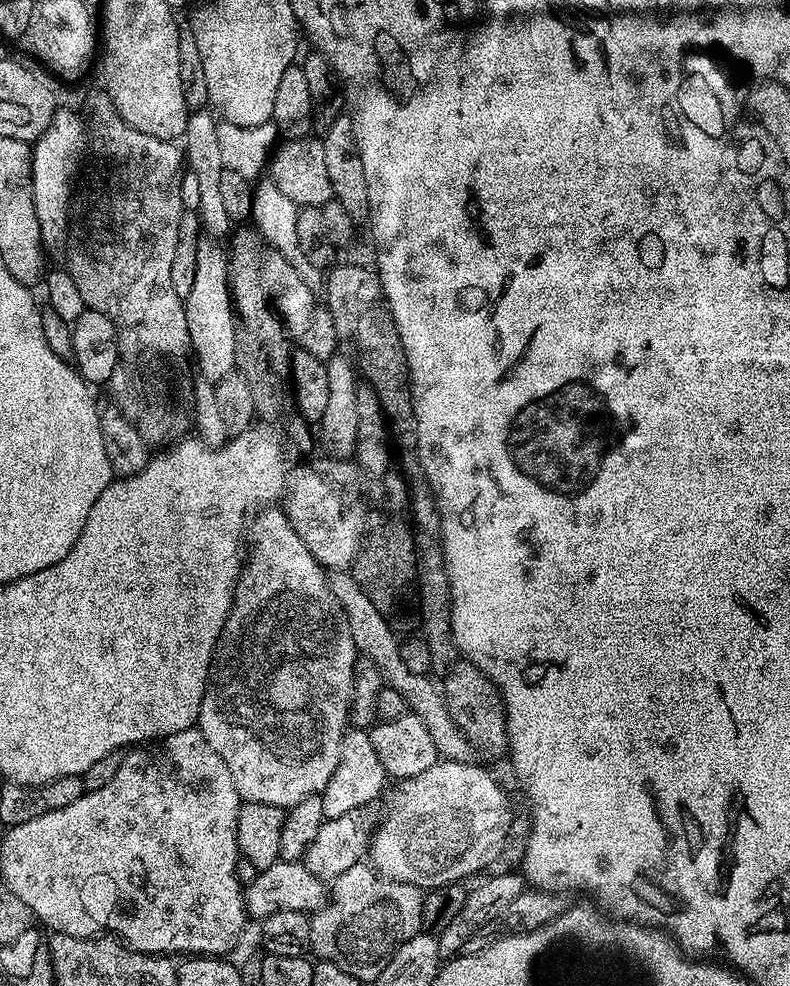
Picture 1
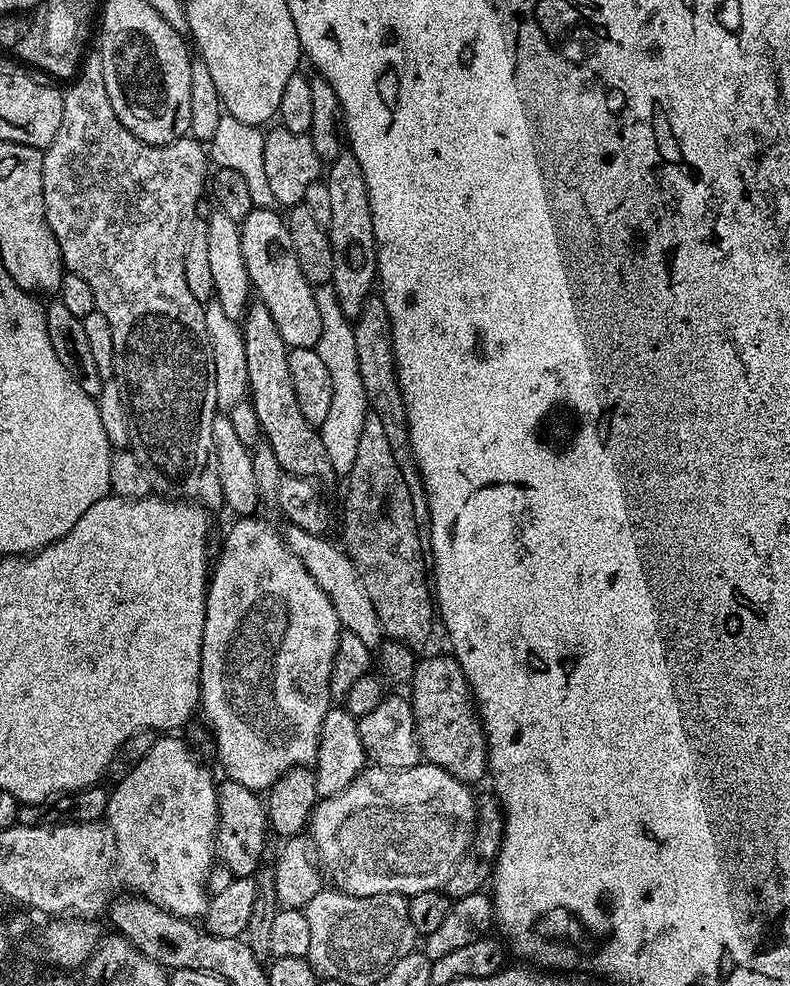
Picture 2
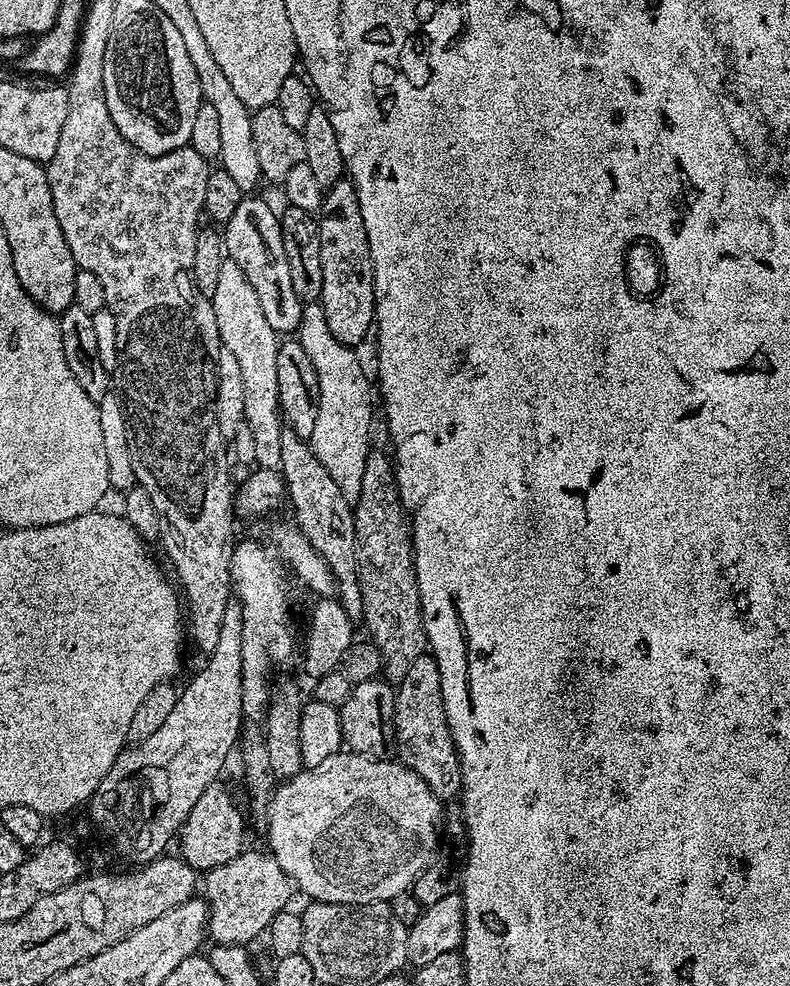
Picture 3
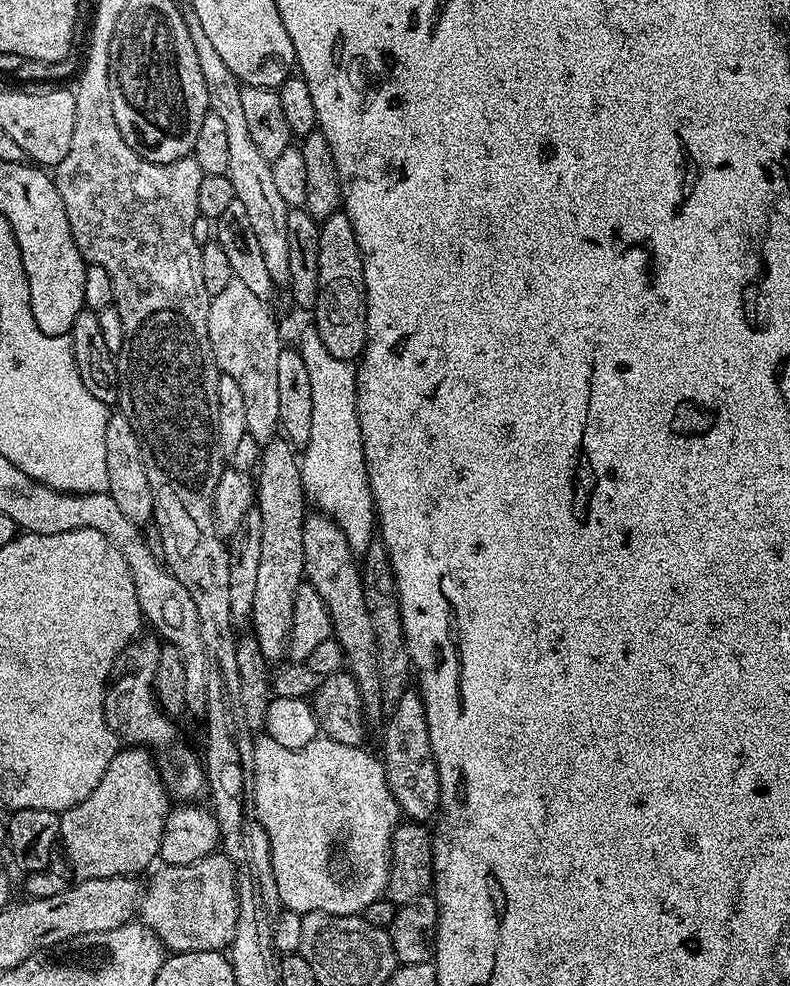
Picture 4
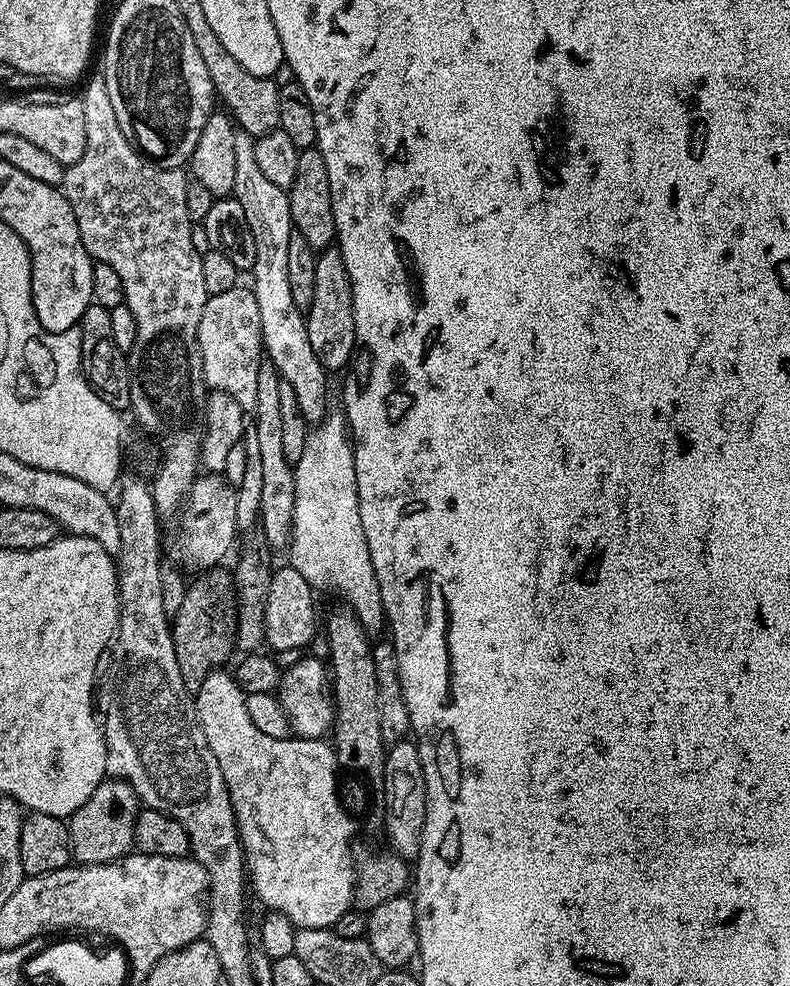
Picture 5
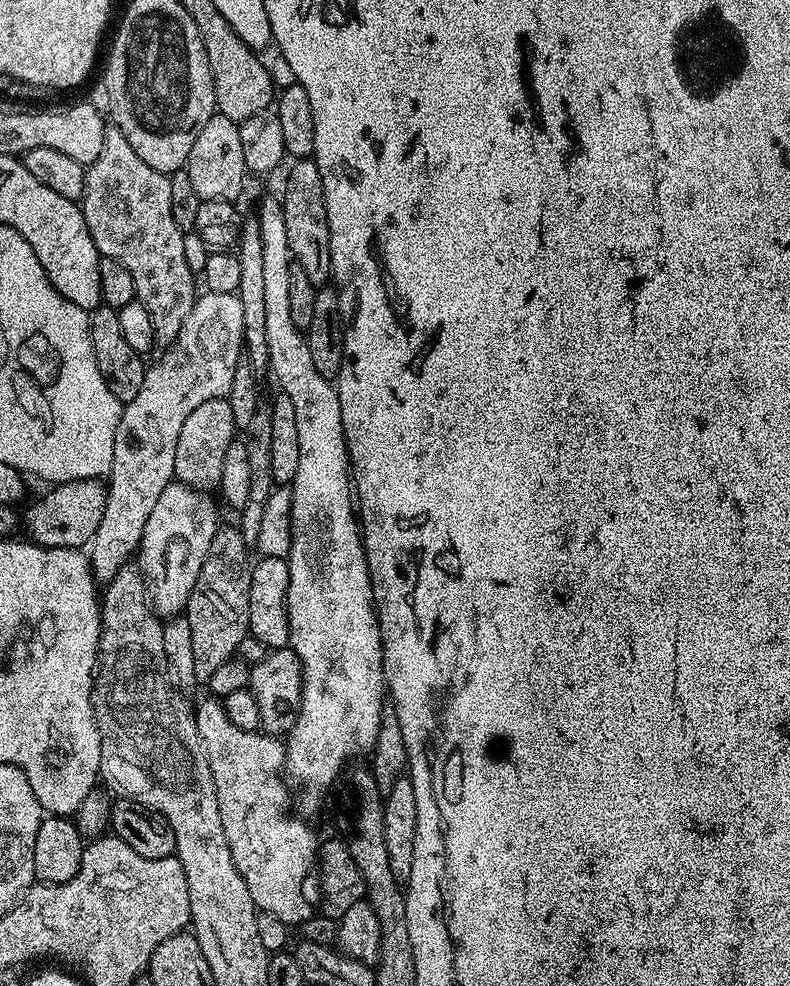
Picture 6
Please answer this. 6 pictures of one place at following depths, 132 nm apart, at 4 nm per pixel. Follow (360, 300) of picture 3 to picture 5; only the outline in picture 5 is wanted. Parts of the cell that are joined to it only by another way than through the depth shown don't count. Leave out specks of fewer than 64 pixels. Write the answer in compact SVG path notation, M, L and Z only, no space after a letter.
M339 247L325 248L316 257L314 266L314 302L306 313L310 347L318 354L318 362L326 370L344 368L357 351L354 334L354 298L350 286L350 274L346 274L346 262L342 262Z

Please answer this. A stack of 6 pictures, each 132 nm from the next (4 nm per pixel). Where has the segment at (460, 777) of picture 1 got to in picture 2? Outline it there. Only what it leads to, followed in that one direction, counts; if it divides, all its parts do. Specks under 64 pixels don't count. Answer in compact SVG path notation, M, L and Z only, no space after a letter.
M427 762L415 764L406 770L394 770L393 768L378 768L375 766L365 767L360 773L360 777L352 783L344 792L339 792L333 796L323 797L317 803L316 809L312 811L312 819L309 820L307 831L310 833L312 847L319 863L323 865L322 872L325 877L332 879L333 889L345 892L351 896L373 896L374 894L390 894L399 892L401 896L413 896L426 890L440 890L447 885L448 879L454 874L454 870L460 865L465 854L472 846L476 835L476 809L478 807L477 797L472 797L473 789L464 784L458 778L446 774L438 766Z

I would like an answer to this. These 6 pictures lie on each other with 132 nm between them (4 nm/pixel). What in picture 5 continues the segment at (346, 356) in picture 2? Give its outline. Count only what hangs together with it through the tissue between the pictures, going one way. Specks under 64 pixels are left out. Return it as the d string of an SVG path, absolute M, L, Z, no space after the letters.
M340 410L329 411L328 415L309 431L306 450L292 469L294 474L294 522L292 523L292 542L286 549L287 563L313 590L320 590L329 584L336 592L344 592L347 607L356 613L364 633L369 640L376 642L386 632L386 617L382 590L374 574L374 562L370 558L370 546L366 546L366 534L362 530L362 517L358 514L358 482L354 470L353 443L347 419Z

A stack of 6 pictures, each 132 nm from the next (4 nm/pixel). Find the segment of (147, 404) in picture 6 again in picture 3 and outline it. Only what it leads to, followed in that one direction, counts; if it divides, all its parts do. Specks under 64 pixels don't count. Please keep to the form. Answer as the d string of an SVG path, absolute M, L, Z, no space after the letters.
M230 259L222 262L218 287L210 297L214 306L214 318L218 322L218 334L223 348L230 350L242 369L242 383L246 393L244 423L250 426L254 437L254 458L262 468L279 469L282 462L282 430L286 427L280 415L278 398L278 346L280 340L262 315L262 306L254 286L246 282L246 274Z

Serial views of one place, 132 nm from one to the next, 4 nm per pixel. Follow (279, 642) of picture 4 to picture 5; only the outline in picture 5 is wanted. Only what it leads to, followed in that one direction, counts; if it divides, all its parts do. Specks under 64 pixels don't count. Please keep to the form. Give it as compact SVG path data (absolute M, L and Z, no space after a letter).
M271 362L260 365L258 370L258 402L254 413L254 423L258 430L258 447L262 461L262 506L259 525L262 538L269 549L287 549L292 542L292 523L294 522L294 474L293 464L286 458L282 439L282 417L280 416L279 391L280 376Z

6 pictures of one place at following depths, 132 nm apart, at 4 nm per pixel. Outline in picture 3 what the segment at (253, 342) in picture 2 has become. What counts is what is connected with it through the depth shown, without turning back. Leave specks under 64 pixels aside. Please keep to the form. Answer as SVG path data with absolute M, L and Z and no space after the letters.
M287 427L282 430L282 462L278 471L284 478L287 503L292 503L292 508L296 511L296 527L302 534L306 534L310 546L318 550L322 562L330 566L336 579L336 596L342 610L346 610L353 622L359 621L362 617L362 590L356 569L356 514L353 505L346 498L342 498L338 482L334 482L334 478L330 478L330 473L326 471L326 466L318 462L311 443L298 438L298 434L294 434L294 430Z

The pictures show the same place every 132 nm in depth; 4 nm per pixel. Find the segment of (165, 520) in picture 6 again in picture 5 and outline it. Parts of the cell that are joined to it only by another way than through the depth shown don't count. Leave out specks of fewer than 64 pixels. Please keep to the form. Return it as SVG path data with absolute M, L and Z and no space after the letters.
M200 474L190 486L188 495L179 509L180 525L172 540L175 563L192 574L211 570L221 563L220 559L232 548L238 539L234 522L234 502L236 489L220 474Z

